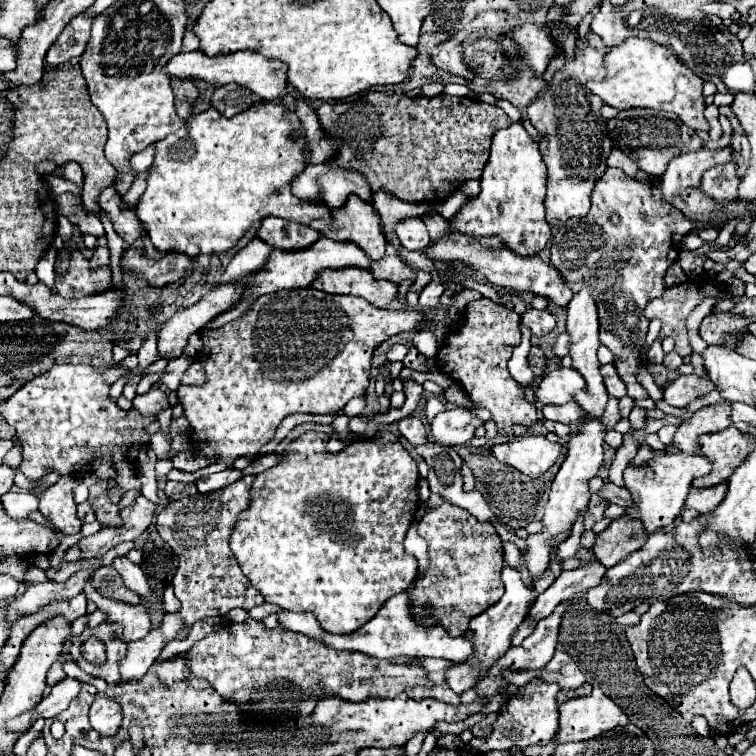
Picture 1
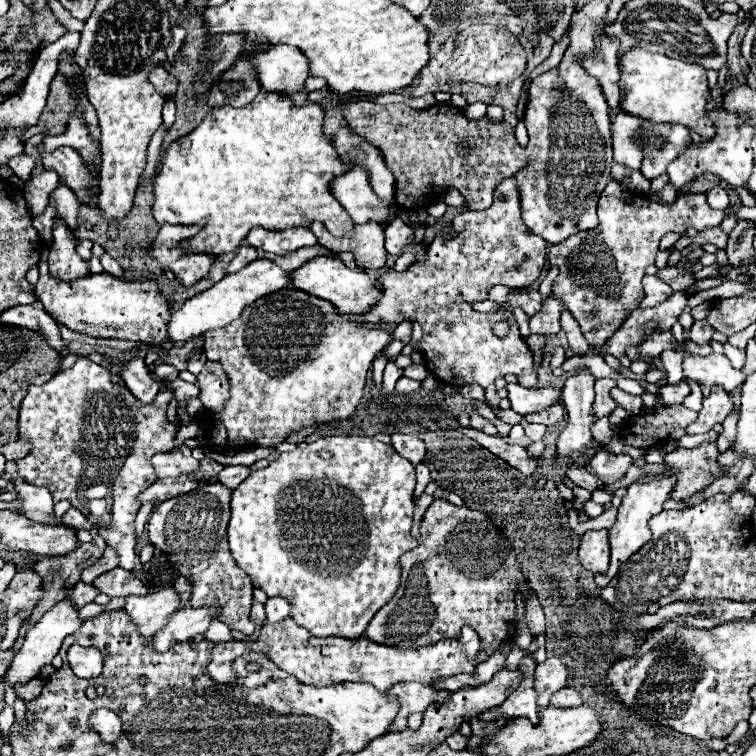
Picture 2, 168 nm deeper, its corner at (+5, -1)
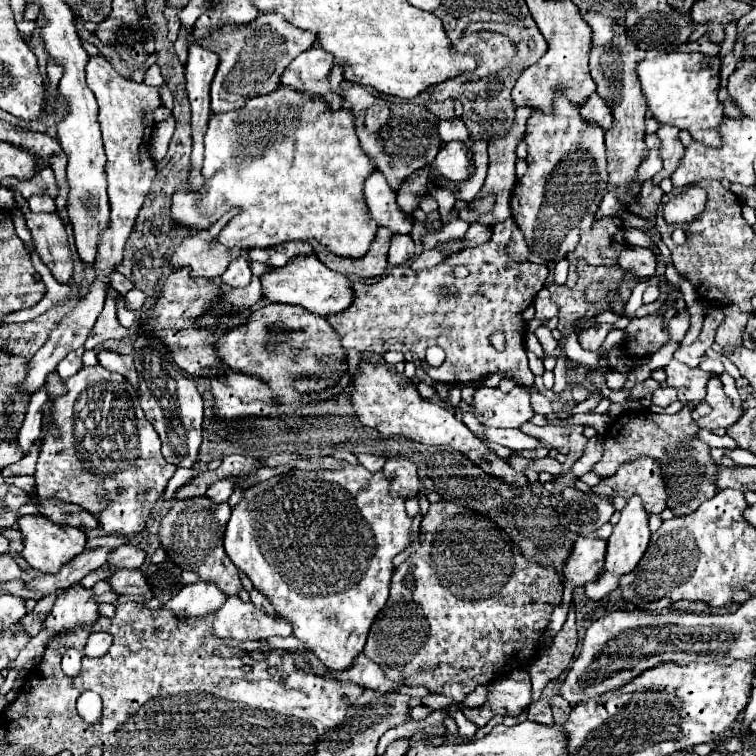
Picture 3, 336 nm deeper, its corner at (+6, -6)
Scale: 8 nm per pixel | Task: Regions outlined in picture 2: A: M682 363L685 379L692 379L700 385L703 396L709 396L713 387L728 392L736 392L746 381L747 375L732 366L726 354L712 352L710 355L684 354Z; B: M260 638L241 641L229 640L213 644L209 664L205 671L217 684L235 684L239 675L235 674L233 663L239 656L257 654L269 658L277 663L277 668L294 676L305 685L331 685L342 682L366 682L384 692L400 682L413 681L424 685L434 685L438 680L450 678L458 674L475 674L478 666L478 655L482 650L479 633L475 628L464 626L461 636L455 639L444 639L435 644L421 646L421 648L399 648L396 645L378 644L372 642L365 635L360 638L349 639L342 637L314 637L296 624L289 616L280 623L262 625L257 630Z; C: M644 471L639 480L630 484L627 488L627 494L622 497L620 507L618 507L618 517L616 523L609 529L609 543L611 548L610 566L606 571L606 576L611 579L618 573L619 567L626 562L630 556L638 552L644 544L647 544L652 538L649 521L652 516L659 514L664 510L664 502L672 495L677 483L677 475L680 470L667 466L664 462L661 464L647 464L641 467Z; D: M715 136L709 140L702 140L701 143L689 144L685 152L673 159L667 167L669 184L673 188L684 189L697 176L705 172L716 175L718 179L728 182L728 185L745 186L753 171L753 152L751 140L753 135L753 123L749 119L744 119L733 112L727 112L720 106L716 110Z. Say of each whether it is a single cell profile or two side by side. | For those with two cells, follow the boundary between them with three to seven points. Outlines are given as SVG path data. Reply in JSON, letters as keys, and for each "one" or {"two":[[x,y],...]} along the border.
{"A":"one","B":"one","C":"one","D":"one"}

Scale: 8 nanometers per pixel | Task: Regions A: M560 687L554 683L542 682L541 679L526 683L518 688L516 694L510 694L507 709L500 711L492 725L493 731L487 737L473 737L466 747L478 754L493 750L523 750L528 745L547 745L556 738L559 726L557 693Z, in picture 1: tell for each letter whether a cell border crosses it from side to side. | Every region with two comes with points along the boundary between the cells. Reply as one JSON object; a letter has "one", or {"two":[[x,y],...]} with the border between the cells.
{"A":"one"}

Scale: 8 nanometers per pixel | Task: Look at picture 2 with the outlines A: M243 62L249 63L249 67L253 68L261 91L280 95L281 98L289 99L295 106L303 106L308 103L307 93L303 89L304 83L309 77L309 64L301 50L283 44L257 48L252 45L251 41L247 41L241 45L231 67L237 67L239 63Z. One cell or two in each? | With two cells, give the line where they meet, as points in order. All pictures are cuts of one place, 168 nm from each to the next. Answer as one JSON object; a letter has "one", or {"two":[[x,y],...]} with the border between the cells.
{"A":"one"}

